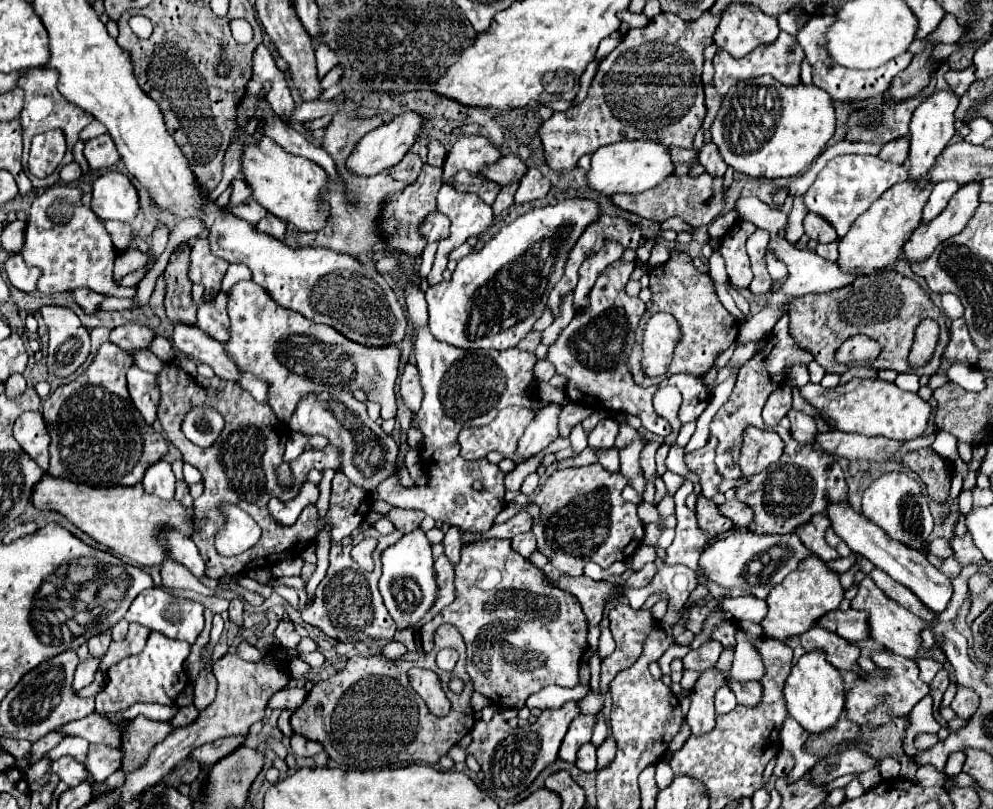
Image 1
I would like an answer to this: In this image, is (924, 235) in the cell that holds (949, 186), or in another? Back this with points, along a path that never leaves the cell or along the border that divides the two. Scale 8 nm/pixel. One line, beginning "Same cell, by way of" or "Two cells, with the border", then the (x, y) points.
Two cells, with the border (922, 224), (928, 225), (935, 217), (938, 217), (947, 208), (951, 197), (960, 189), (960, 186)

